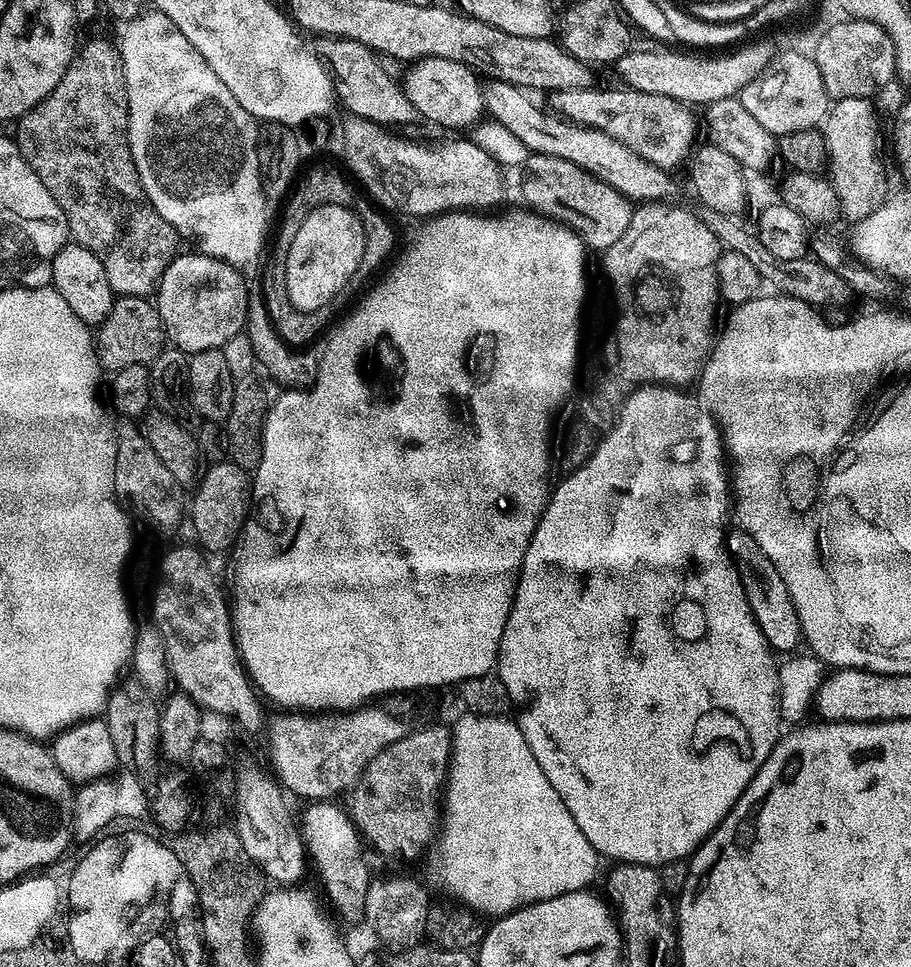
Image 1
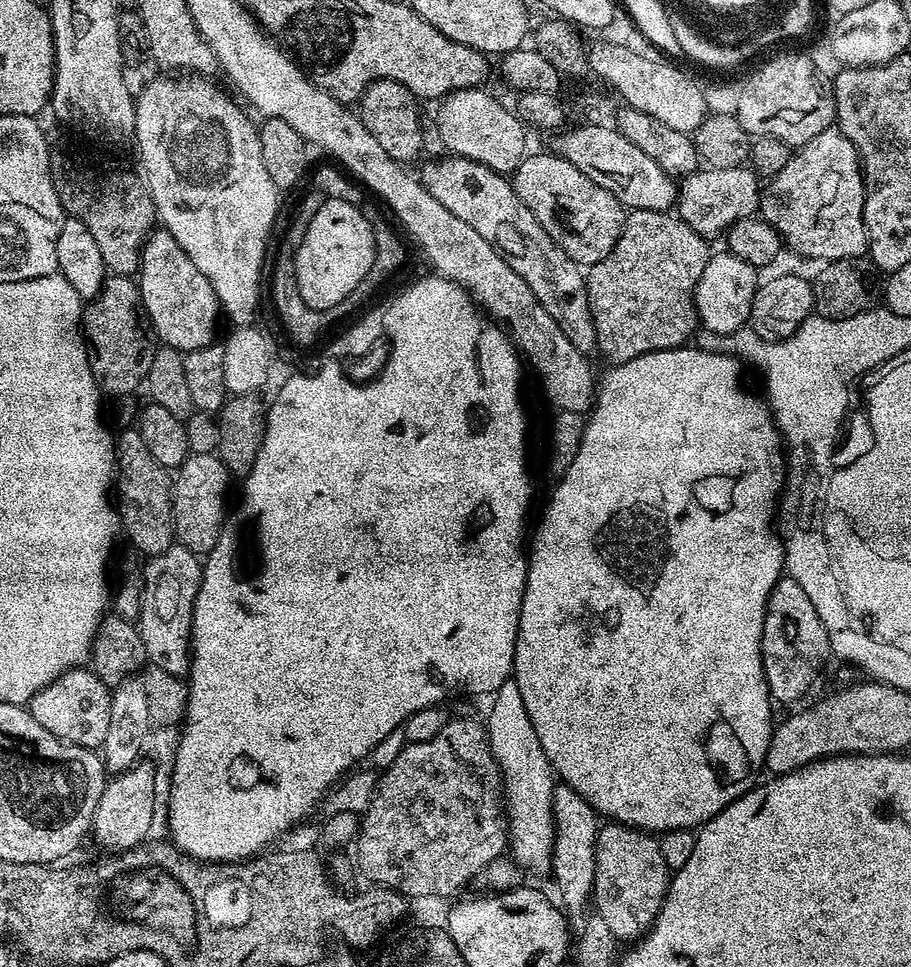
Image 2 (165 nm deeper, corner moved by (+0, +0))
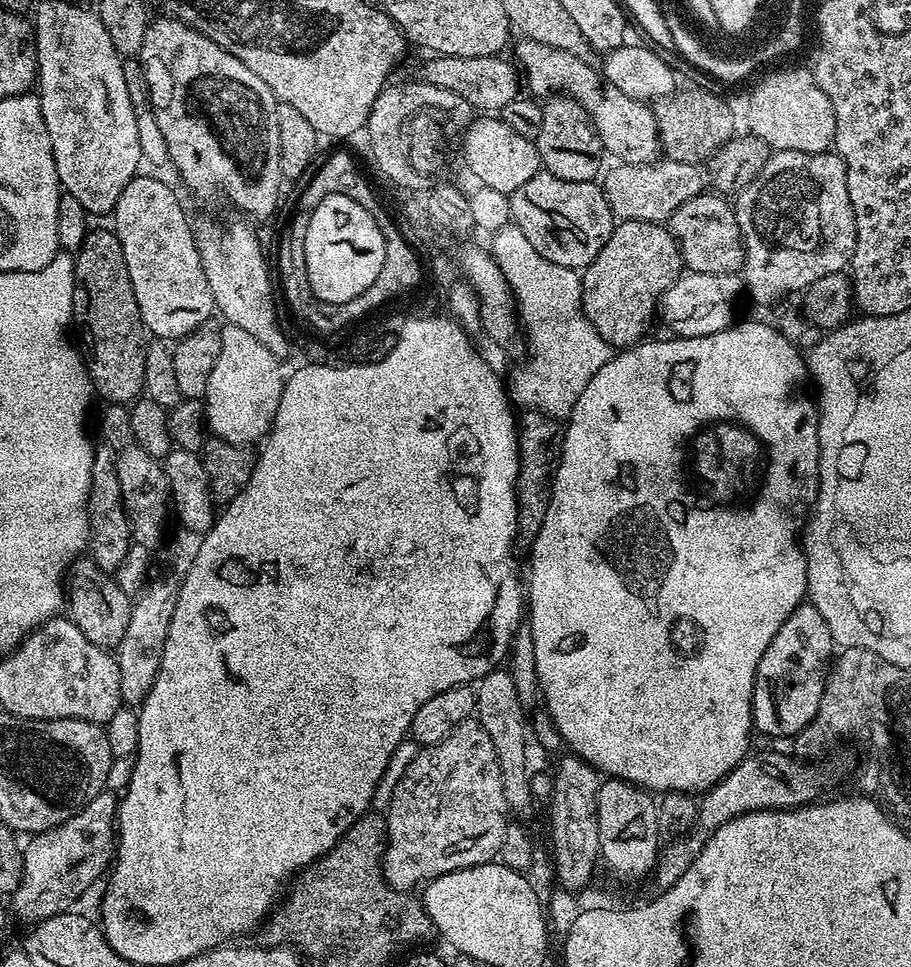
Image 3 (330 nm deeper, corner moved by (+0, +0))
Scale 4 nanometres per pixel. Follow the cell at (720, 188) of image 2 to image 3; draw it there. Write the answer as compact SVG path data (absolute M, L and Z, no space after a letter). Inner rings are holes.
M657 158L650 164L621 164L615 165L616 169L602 180L602 187L606 198L610 202L610 208L617 221L637 220L638 222L654 222L655 224L667 222L682 206L682 202L690 202L690 198L701 195L706 188L706 176L702 171L701 165L687 164L686 162L674 162L667 158Z

